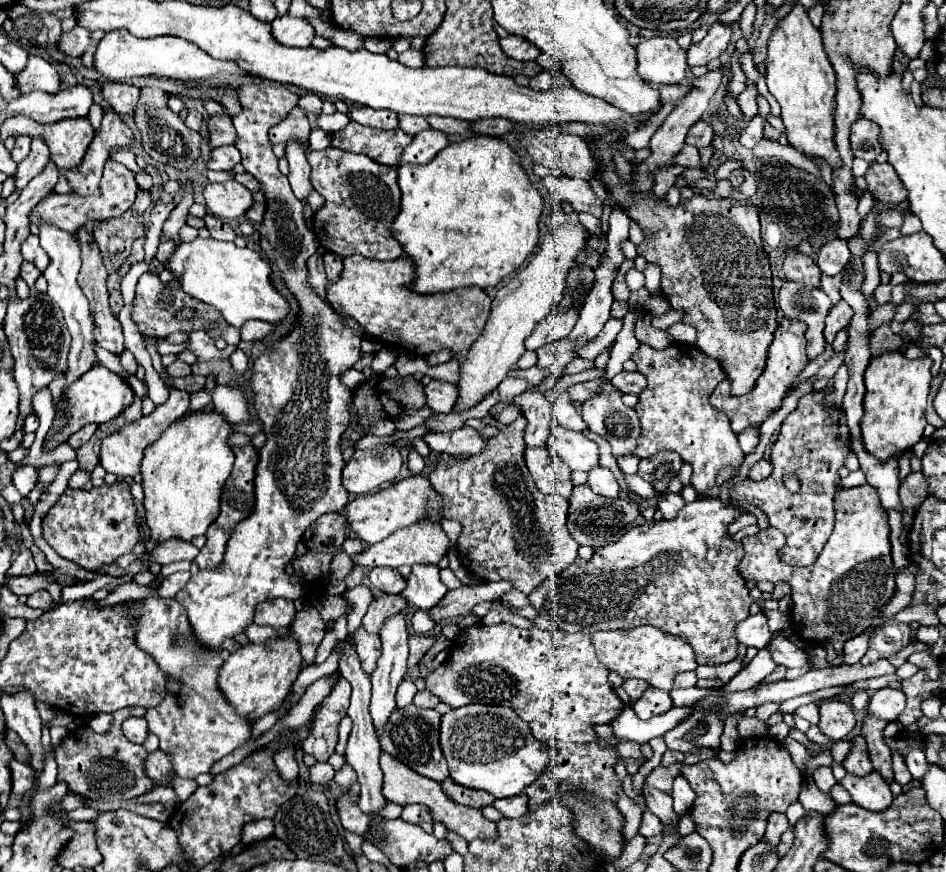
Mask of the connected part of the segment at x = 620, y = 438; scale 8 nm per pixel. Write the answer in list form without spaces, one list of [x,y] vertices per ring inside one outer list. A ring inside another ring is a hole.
[[[612,391],[612,393],[602,393],[600,399],[588,399],[582,403],[582,417],[586,425],[590,427],[590,431],[598,433],[610,443],[614,457],[634,455],[634,447],[638,445],[638,435],[642,433],[636,411],[632,407],[626,407],[620,397],[622,397],[620,391]]]

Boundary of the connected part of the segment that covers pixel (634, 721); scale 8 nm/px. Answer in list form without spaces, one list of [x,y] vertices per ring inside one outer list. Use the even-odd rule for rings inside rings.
[[[626,707],[614,721],[612,721],[612,729],[614,729],[614,735],[616,739],[614,741],[604,741],[603,738],[598,737],[597,741],[601,747],[608,747],[608,745],[616,745],[624,739],[630,739],[630,741],[636,741],[636,743],[648,743],[652,737],[660,737],[664,735],[668,729],[676,727],[682,719],[686,719],[688,715],[692,715],[694,707],[672,707],[670,711],[654,717],[654,719],[648,719],[648,721],[642,721],[636,717],[636,713]]]

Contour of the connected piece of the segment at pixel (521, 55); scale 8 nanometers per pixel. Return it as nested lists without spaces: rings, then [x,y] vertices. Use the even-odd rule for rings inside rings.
[[[508,35],[508,37],[500,39],[500,45],[502,45],[502,51],[508,57],[514,57],[518,61],[530,61],[530,59],[536,59],[542,53],[530,41],[526,41],[518,35]]]

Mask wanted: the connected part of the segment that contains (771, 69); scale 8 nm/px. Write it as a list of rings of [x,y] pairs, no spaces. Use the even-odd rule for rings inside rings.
[[[798,1],[784,19],[776,21],[768,39],[766,83],[768,91],[782,107],[782,121],[790,145],[802,153],[822,157],[832,169],[836,169],[842,163],[834,147],[836,73],[828,61],[820,29],[812,25],[806,9]]]

